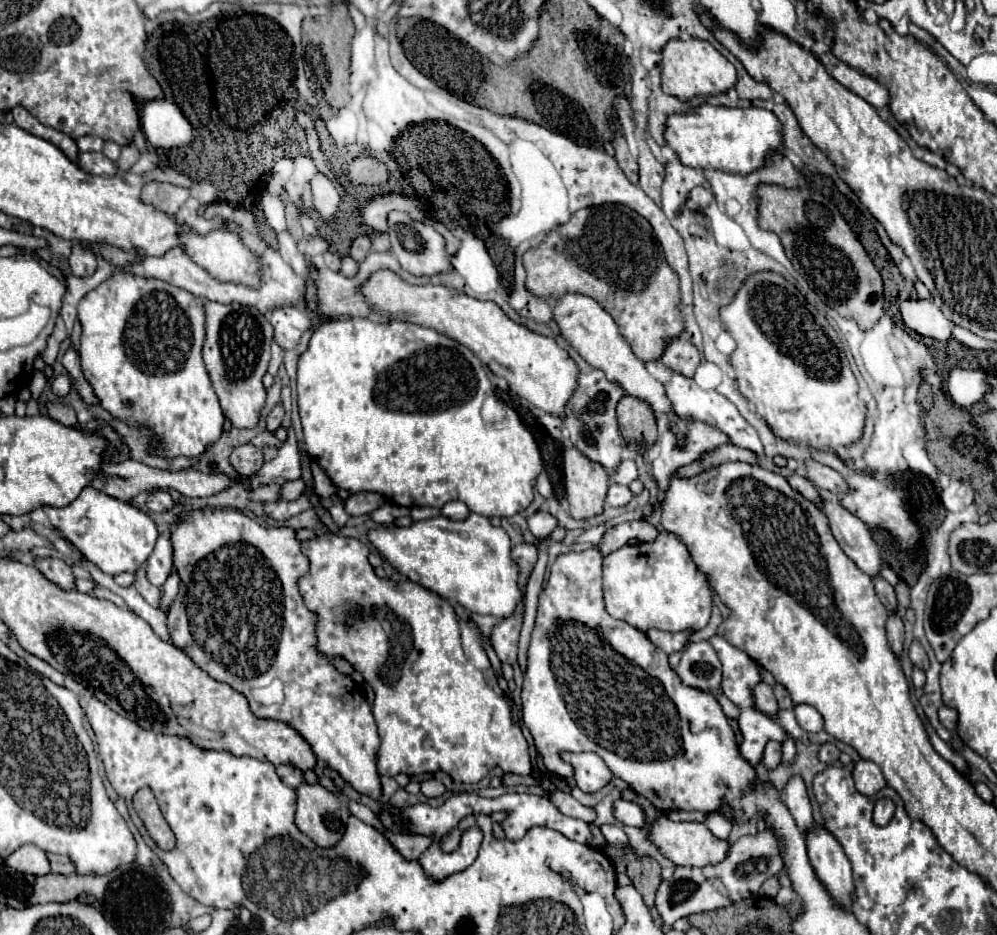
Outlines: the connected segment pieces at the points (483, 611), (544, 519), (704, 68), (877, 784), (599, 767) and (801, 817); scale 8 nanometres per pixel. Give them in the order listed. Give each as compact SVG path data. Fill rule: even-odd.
M470 513L462 521L434 517L416 521L410 527L384 527L368 531L370 543L380 555L410 581L438 593L448 601L460 603L464 609L480 615L508 617L522 599L518 589L518 567L510 559L510 539L502 527L492 527L478 513Z
M536 511L528 517L528 529L536 539L548 539L550 533L558 527L558 519L546 511Z
M672 39L662 49L662 91L670 93L674 97L682 97L682 101L688 101L696 95L714 95L724 93L736 85L736 69L732 63L728 63L726 57L722 57L708 41L704 39Z
M860 759L854 767L854 781L856 781L856 789L862 795L876 795L882 787L886 787L886 779L880 771L880 767L872 761L864 761Z
M588 751L572 753L570 765L574 767L576 785L586 793L602 789L612 779L610 769L606 767L606 763L596 753L588 753Z
M800 775L790 777L790 781L784 787L784 803L792 817L796 819L798 829L804 833L814 821L812 821L812 807L806 793L806 783Z

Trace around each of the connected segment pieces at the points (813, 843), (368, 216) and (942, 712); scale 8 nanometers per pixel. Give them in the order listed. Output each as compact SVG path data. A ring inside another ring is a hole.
M812 825L806 831L806 845L818 879L830 891L834 901L850 907L850 901L854 899L852 869L838 839L824 825Z
M392 193L392 195L380 195L380 197L366 201L366 205L360 209L360 217L362 217L364 225L382 233L388 229L386 227L386 215L388 215L388 211L394 211L394 209L410 213L414 221L420 221L424 215L414 199Z
M942 705L942 707L938 709L938 715L940 715L940 723L942 723L948 731L954 731L954 729L956 729L956 725L958 725L958 711L956 711L956 709Z

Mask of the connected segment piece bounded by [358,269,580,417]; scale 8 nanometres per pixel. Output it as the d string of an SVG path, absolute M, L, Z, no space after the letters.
M390 269L374 271L358 291L368 305L390 321L406 321L420 327L430 327L444 337L450 337L468 347L490 371L508 381L510 389L530 401L544 413L564 417L564 407L574 395L578 383L576 361L552 339L540 335L526 325L512 321L494 301L474 299L448 285L412 285Z

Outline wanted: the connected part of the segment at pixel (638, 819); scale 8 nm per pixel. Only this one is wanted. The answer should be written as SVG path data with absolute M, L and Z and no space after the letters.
M618 799L614 801L612 805L612 811L614 811L614 817L618 821L622 821L624 825L634 825L634 827L640 827L644 823L644 813L642 809L636 805L636 803L630 803L626 799Z

